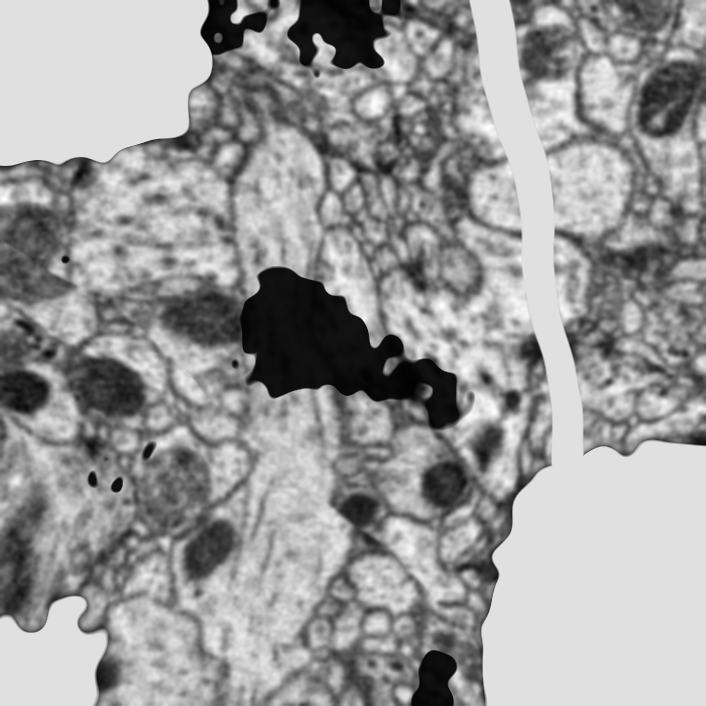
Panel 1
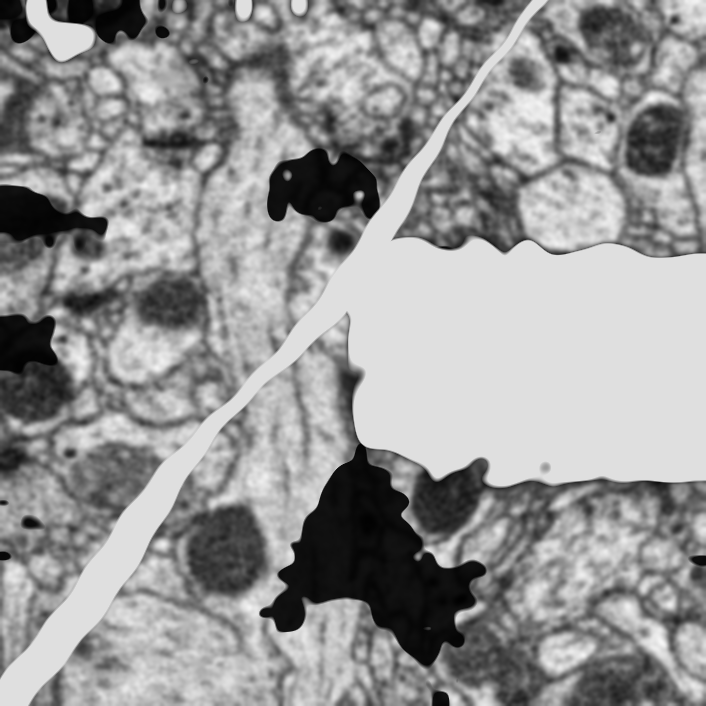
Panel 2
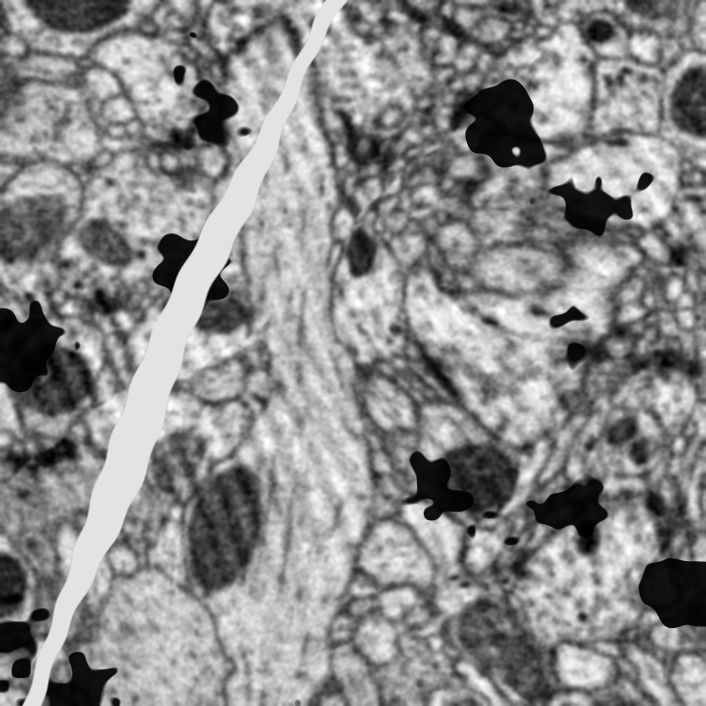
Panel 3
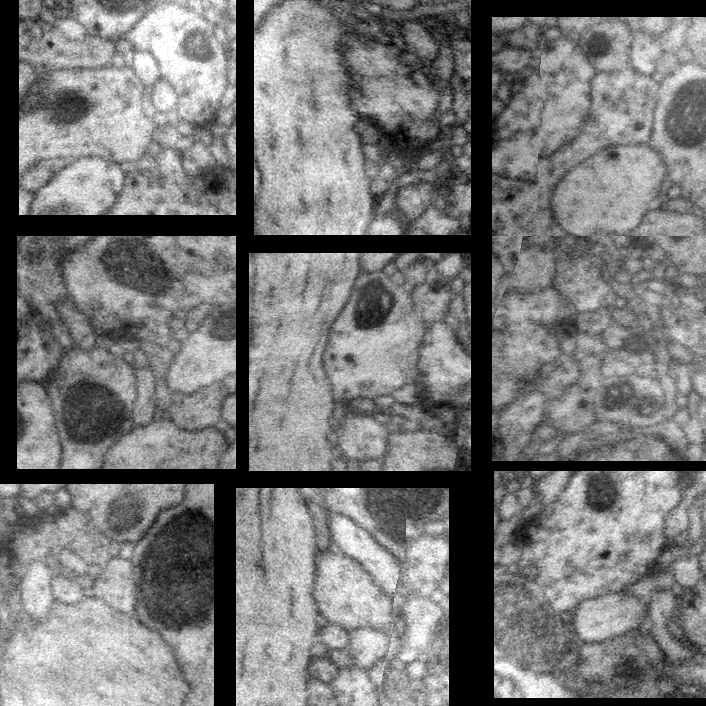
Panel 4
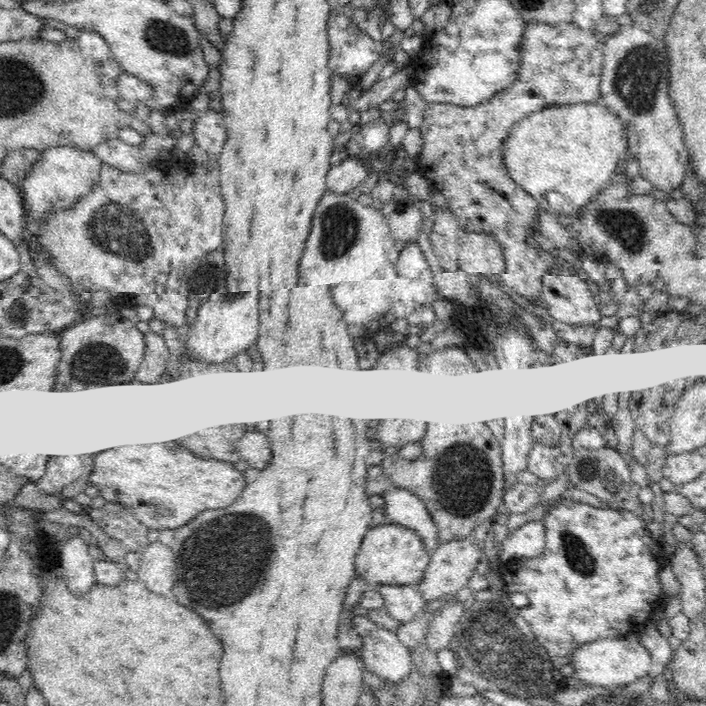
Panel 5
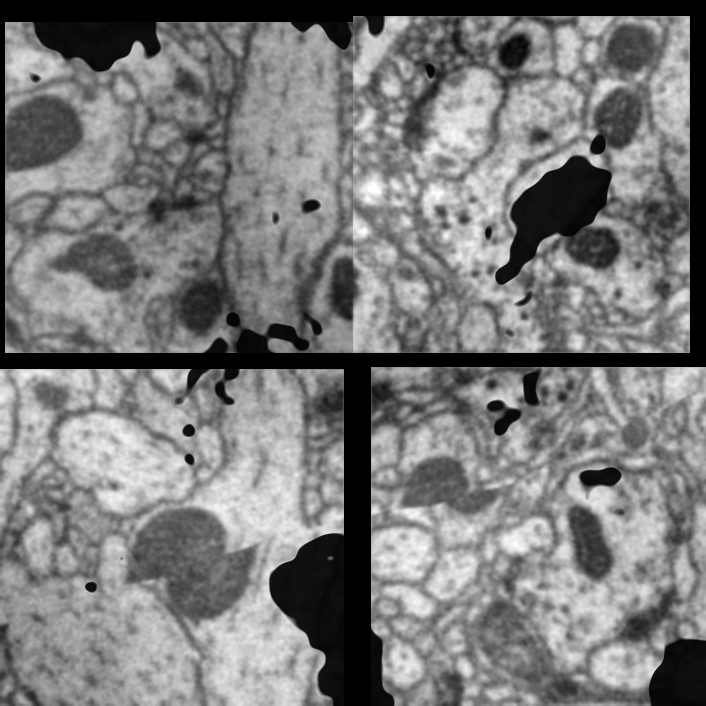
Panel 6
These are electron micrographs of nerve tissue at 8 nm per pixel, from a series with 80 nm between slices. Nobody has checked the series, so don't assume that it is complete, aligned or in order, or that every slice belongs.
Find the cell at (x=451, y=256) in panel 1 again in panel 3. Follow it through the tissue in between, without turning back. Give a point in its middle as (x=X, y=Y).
(x=515, y=267)

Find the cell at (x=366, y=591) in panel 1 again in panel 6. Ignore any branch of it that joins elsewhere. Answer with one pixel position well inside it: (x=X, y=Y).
(x=397, y=554)

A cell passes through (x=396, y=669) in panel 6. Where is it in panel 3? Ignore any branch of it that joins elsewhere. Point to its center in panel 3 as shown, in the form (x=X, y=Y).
(x=377, y=639)

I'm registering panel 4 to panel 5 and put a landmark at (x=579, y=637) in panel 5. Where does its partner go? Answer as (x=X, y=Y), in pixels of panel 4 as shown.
(x=587, y=594)

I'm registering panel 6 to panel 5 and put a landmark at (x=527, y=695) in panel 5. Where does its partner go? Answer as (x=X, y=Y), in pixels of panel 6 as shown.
(x=538, y=698)

